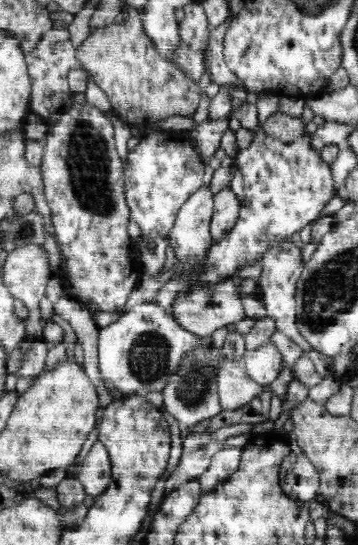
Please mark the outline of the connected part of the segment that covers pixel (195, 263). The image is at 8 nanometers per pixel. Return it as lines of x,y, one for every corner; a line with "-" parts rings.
247,100
238,105
233,116
238,119
242,129
253,135
250,146
237,152
237,170
229,185
237,193
240,202
239,217
234,226
226,229
220,237
210,235
208,247
204,249
202,257
177,257
178,261
170,269
172,277
148,302
162,307
176,321
173,309
184,298
194,292
213,292
222,285
239,286
245,278
241,273
246,268
261,265
268,250
290,241
294,233
302,231
321,216
324,203
336,195
330,166
322,162
320,153
311,146
308,136
305,135
294,143
280,143
270,138
263,128
255,100

